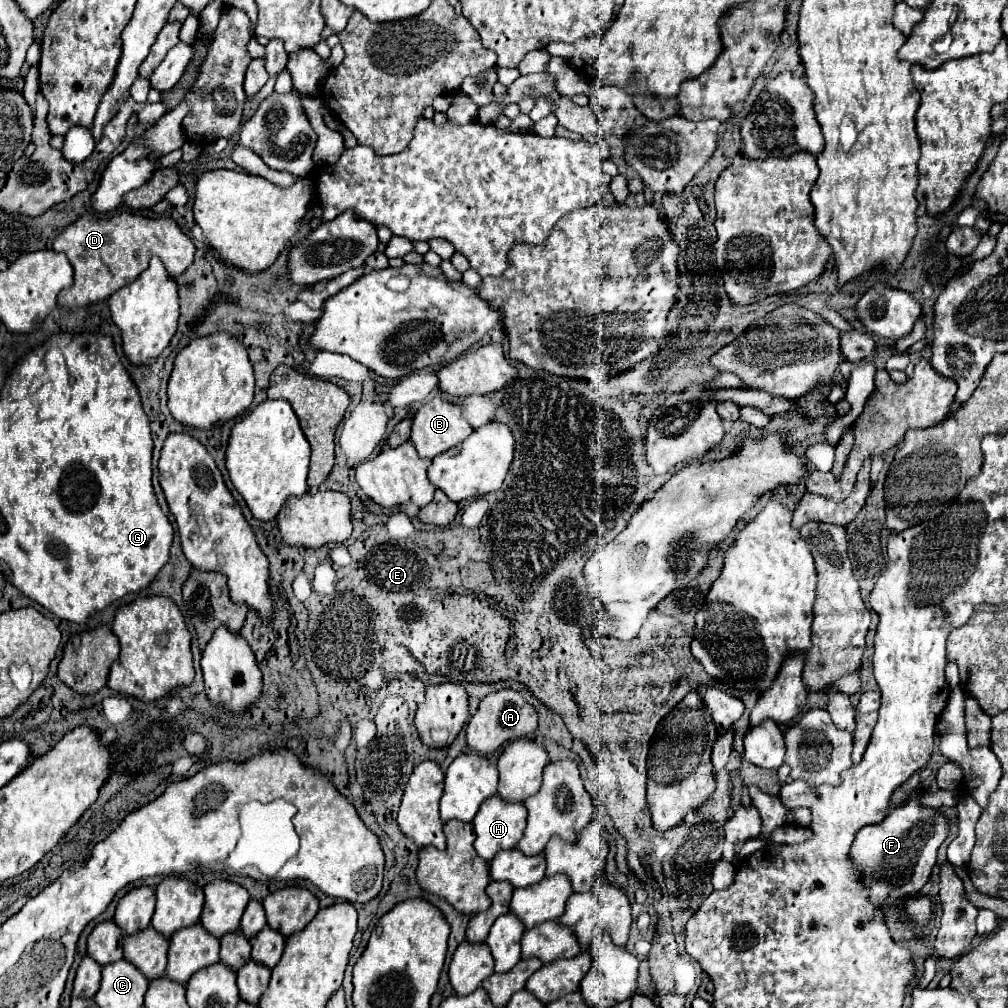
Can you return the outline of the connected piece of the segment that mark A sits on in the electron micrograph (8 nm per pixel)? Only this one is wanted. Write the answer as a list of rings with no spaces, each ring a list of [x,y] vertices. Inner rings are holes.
[[[504,688],[498,692],[492,692],[482,698],[476,714],[470,718],[466,728],[466,742],[472,752],[478,752],[482,756],[490,756],[502,742],[510,742],[516,738],[524,738],[530,732],[534,732],[538,726],[538,712],[532,704],[528,704],[518,690]]]

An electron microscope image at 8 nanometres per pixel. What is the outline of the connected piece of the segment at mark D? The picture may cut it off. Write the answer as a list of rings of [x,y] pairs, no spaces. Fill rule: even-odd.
[[[120,212],[106,218],[100,218],[98,214],[80,216],[56,236],[54,250],[64,252],[74,266],[72,288],[64,288],[58,294],[58,302],[62,306],[88,306],[110,298],[124,284],[140,276],[154,254],[164,262],[172,278],[180,276],[192,264],[196,246],[172,218],[144,218]]]

